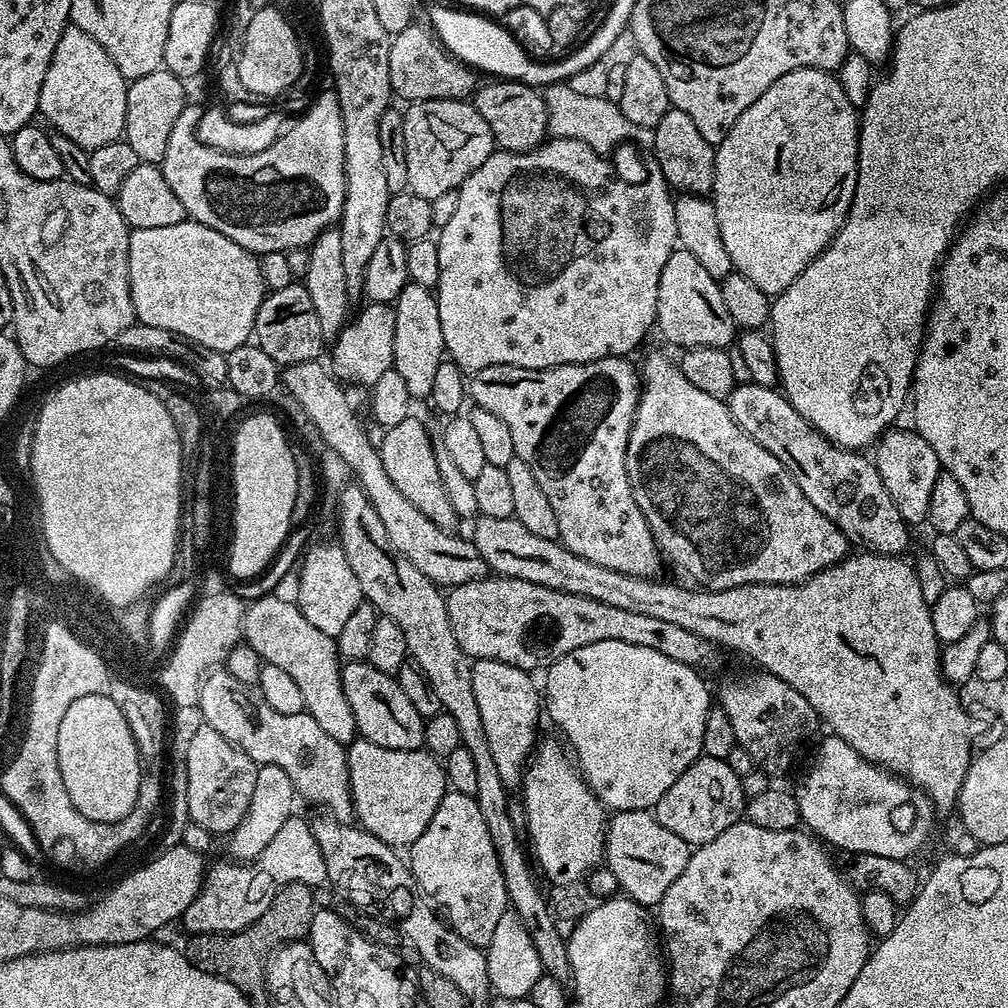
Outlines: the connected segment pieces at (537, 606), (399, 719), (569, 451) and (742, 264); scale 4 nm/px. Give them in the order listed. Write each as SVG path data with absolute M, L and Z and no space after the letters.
M489 574L483 580L455 585L446 599L450 630L454 630L458 646L473 661L497 660L525 670L546 670L555 660L570 654L570 650L578 650L578 646L613 640L658 650L658 654L666 654L674 662L699 669L700 664L710 663L717 652L709 640L682 630L682 626L674 626L674 622L650 618L650 614L630 614L630 610L606 606L606 602L594 598L550 590L509 576Z
M349 660L340 669L342 690L354 710L356 731L361 737L386 750L406 750L424 748L425 717L414 710L414 702L406 698L399 679L391 672L378 670L367 660Z
M607 356L585 364L538 370L505 364L486 366L471 377L470 400L475 407L490 410L506 422L514 437L516 459L530 466L554 510L554 518L558 518L559 543L590 562L598 562L598 566L652 578L659 573L662 553L626 478L626 446L642 391L641 373L630 361L623 356Z
M799 68L782 74L754 106L746 106L738 122L730 126L726 138L715 145L710 199L718 218L718 230L722 232L722 246L730 254L733 269L750 278L769 298L784 292L844 225L858 178L859 141L858 108L846 98L839 79L817 68Z

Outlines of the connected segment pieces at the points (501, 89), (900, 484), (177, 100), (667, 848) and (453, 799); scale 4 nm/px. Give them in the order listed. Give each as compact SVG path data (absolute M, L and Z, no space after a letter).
M493 79L493 84L481 83L474 93L474 103L478 114L486 118L486 126L490 126L492 139L497 149L506 152L529 152L532 148L539 148L548 136L548 115L543 95L535 87L520 84L516 80Z
M900 427L887 429L876 441L874 463L882 478L882 486L886 486L886 494L890 494L894 506L898 506L898 514L902 514L902 518L910 526L923 525L928 519L930 493L942 469L938 454L934 454L930 442L926 442L926 438L919 436L911 427Z
M165 67L129 83L123 139L127 140L134 154L138 154L141 164L163 165L170 130L174 130L174 122L178 122L178 114L182 114L186 103L184 88L185 81Z
M639 808L616 812L606 824L604 860L608 871L614 874L619 891L629 900L637 900L645 906L659 905L670 890L670 882L686 870L690 846L678 834L666 830L651 811Z
M451 790L445 792L442 802L438 802L438 810L434 810L434 818L430 818L430 826L426 826L426 830L422 830L422 834L410 845L410 852L410 871L415 887L420 887L426 895L433 896L428 898L446 913L449 928L454 929L475 948L487 949L490 938L494 938L494 930L498 927L498 918L509 911L510 905L506 882L502 882L502 870L498 866L498 854L494 854L494 842L490 842L490 830L486 830L486 821L482 818L482 810L478 810L475 796Z

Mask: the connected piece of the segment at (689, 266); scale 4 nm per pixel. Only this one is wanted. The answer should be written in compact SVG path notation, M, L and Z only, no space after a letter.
M677 247L675 252L666 258L666 266L662 266L662 278L658 282L658 298L656 299L655 327L672 344L677 344L677 349L693 348L694 346L714 346L715 348L728 348L733 343L738 329L736 323L730 318L726 306L722 302L720 285L706 270L696 261L694 254Z

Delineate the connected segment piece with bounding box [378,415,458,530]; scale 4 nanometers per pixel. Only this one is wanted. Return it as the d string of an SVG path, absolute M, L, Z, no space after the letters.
M415 415L407 416L398 426L390 426L383 433L384 437L378 440L382 466L386 468L386 478L394 482L399 493L409 502L414 502L430 522L434 522L440 528L455 529L458 517L454 506L450 506L450 498L446 498L446 490L442 486L442 478L438 474L438 462L434 440L428 437L424 424L416 420Z

